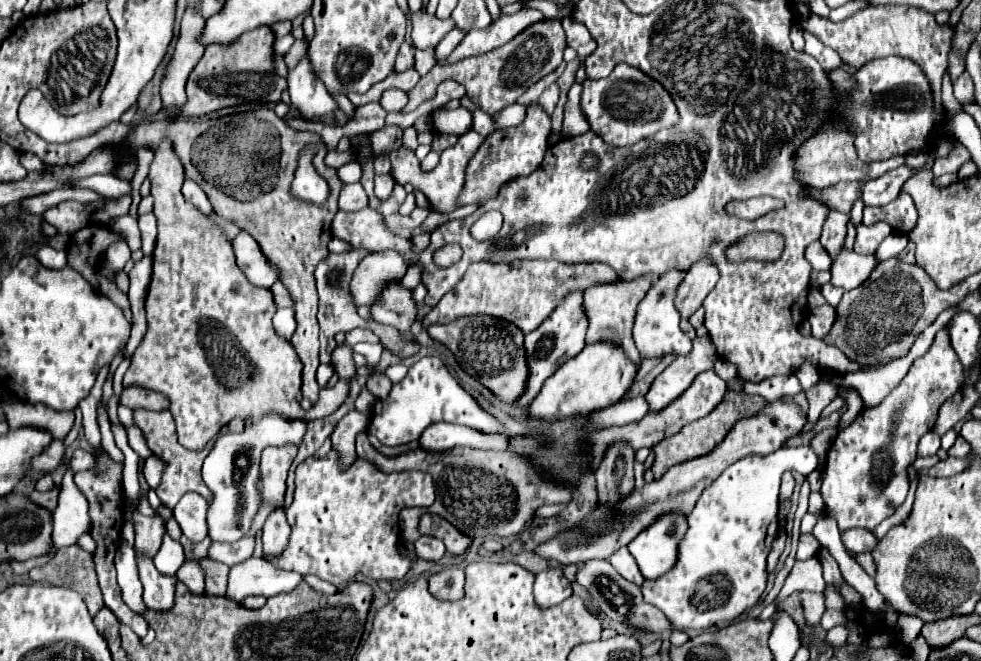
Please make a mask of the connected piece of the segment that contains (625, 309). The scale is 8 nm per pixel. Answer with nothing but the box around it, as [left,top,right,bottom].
[584,274,654,364]

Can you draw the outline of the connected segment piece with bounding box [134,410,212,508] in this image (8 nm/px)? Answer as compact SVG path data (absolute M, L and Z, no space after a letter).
M134 410L134 424L142 430L142 434L146 438L146 444L152 450L152 454L158 456L158 458L162 458L164 464L166 464L164 472L162 472L162 482L156 488L156 494L162 500L162 504L166 504L168 508L174 508L180 502L180 498L186 492L190 492L190 490L202 494L206 500L212 500L212 492L206 488L206 484L202 480L202 474L200 474L202 462L208 456L210 448L206 448L202 452L194 452L194 450L188 450L188 448L180 446L178 438L176 438L176 424L174 424L174 418L172 418L170 410L164 410L164 412Z

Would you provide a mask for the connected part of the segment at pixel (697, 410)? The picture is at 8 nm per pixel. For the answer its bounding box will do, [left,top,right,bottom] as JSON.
[590,370,726,470]

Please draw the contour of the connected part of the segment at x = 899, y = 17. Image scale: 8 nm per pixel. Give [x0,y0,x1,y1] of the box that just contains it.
[800,4,954,102]

